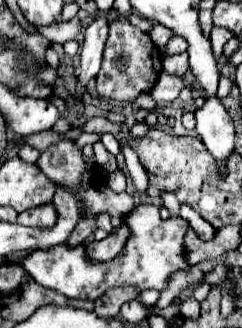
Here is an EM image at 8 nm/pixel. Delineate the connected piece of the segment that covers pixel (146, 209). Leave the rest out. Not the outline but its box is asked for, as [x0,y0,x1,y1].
[23,204,189,301]

